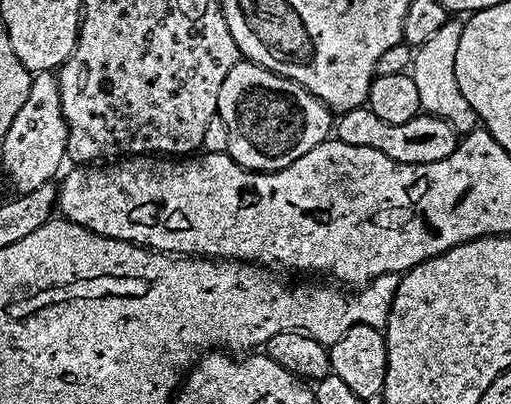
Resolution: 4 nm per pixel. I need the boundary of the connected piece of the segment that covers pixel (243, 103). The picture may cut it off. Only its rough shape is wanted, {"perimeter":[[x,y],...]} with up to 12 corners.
{"perimeter":[[256,63],[229,69],[226,154],[280,171],[327,142],[333,115]]}

